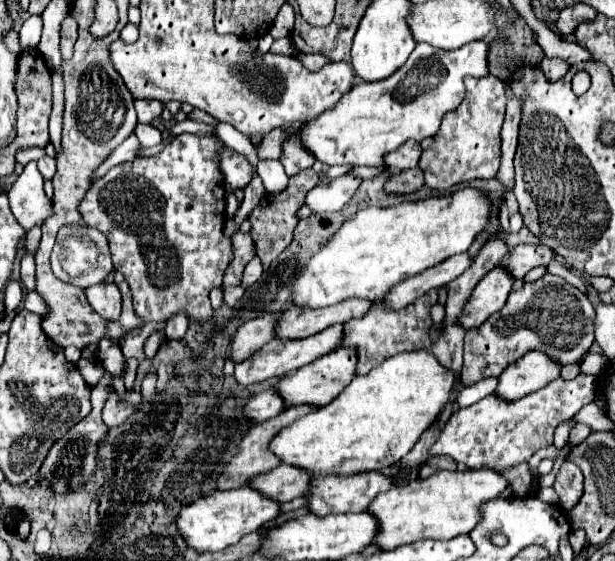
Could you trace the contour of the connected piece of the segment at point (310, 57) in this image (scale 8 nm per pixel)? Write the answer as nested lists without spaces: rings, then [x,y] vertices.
[[[301,54],[299,59],[301,59],[302,64],[312,72],[320,70],[330,62],[328,58],[320,54]]]

